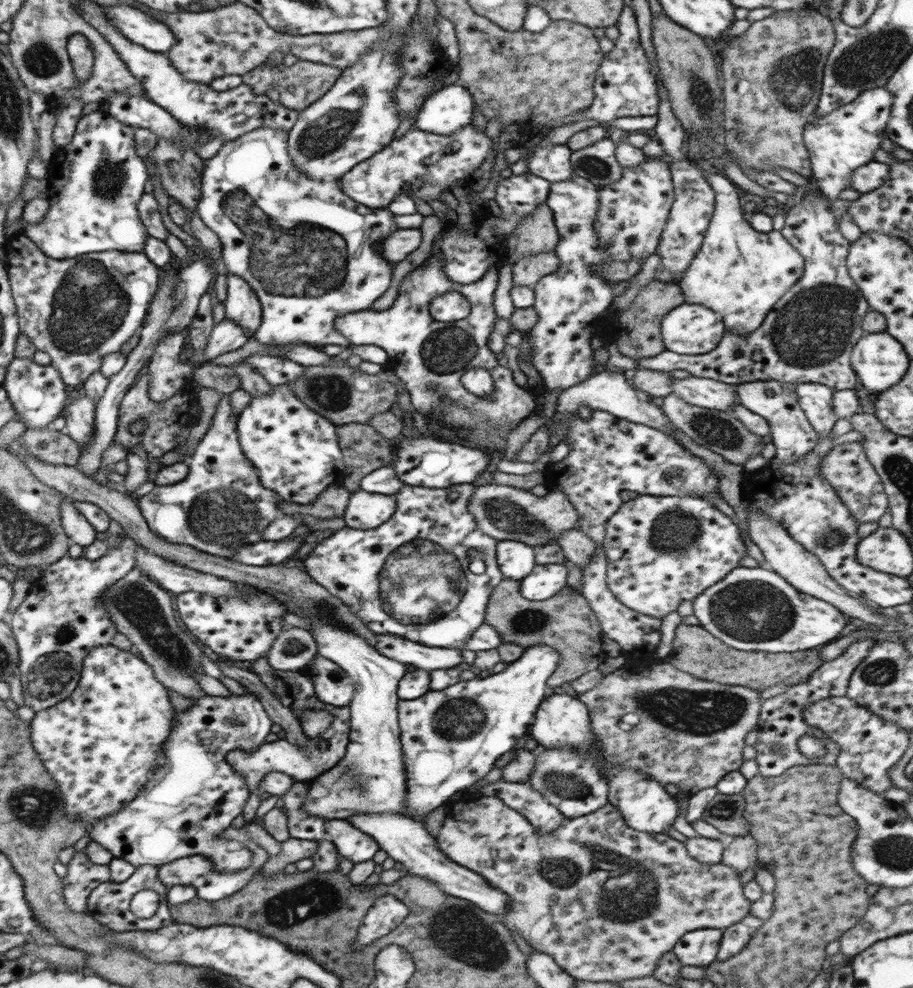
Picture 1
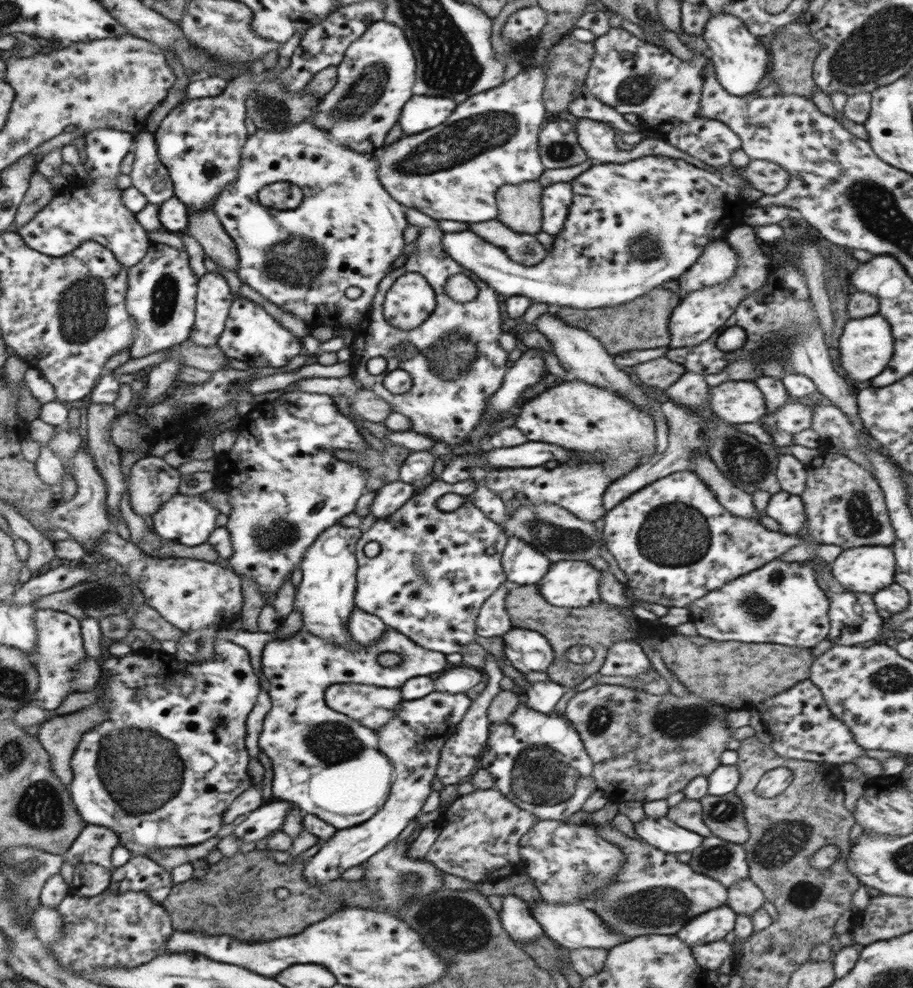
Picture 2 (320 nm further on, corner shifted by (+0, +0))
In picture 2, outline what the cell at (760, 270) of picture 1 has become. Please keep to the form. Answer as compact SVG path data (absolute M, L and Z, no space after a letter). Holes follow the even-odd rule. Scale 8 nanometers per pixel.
M726 240L710 242L704 253L687 272L678 278L680 298L686 298L690 293L714 285L723 285L736 274L738 270L738 254Z

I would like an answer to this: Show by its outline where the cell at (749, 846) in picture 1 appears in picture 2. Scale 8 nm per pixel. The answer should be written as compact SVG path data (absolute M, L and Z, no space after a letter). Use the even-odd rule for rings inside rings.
M745 878L730 888L727 888L727 905L739 914L752 916L763 906L765 896L763 892L749 878Z

